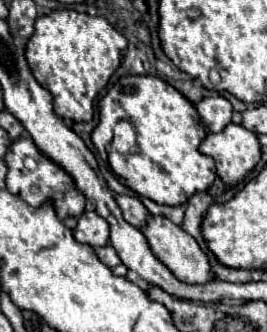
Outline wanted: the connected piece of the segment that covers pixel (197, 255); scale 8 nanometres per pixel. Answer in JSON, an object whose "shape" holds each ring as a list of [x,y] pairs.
{"shape":[[[148,216],[146,224],[140,228],[140,232],[144,234],[144,238],[148,240],[148,246],[152,250],[152,254],[180,280],[186,284],[196,284],[196,282],[208,282],[212,280],[212,272],[210,272],[210,264],[208,264],[208,256],[200,250],[198,242],[184,232],[178,224],[170,222],[164,216]]]}

